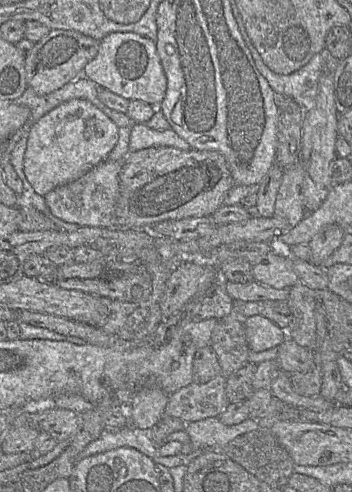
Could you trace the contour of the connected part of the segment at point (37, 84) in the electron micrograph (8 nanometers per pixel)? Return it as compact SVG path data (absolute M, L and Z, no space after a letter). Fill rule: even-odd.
M61 29L51 30L47 36L36 42L28 53L25 53L26 82L28 87L31 87L39 95L46 95L60 89L82 75L85 66L97 55L99 46L99 40L80 32Z

